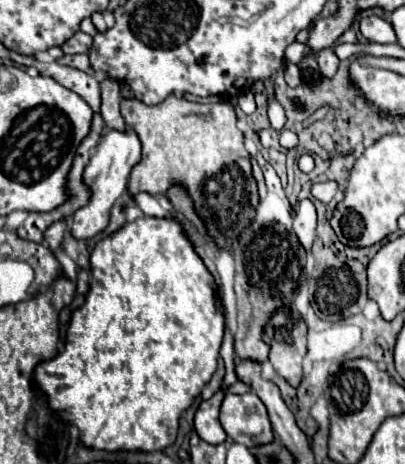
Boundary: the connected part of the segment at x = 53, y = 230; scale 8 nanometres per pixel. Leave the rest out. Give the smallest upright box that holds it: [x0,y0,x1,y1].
[44,220,66,250]

